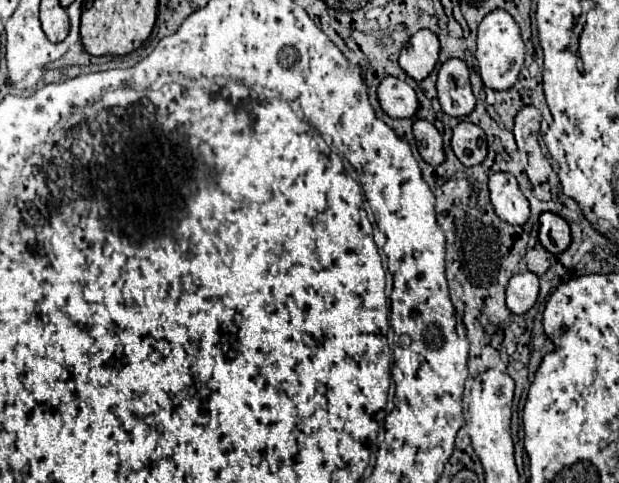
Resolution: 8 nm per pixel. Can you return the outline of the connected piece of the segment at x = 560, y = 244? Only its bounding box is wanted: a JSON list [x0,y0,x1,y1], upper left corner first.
[539,211,571,255]

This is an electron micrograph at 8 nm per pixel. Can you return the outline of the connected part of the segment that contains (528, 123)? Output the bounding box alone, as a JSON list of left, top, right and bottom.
[513,107,553,185]

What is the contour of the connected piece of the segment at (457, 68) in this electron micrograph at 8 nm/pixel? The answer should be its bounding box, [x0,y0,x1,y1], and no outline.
[437,59,475,117]

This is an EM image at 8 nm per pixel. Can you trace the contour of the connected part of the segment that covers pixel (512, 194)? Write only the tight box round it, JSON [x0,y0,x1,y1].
[489,173,529,225]

